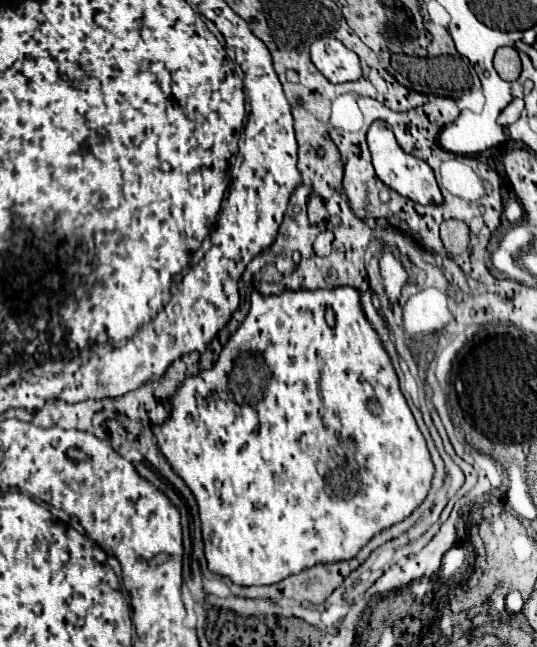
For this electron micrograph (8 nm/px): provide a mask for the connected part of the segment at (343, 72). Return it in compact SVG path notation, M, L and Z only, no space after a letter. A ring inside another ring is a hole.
M319 38L311 44L311 62L333 84L351 82L361 76L359 56L335 38Z

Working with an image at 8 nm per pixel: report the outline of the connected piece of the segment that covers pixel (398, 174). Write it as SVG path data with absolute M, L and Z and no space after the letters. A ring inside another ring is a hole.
M375 120L371 124L371 128L367 132L367 144L369 144L371 156L373 156L375 172L377 172L379 180L383 184L387 184L391 190L395 190L401 196L405 196L405 198L409 198L413 202L419 202L419 204L441 204L443 202L443 196L439 192L439 186L435 182L431 166L425 160L409 156L399 148L399 144L395 140L395 134L393 134L393 130L391 130L391 126L387 122Z

